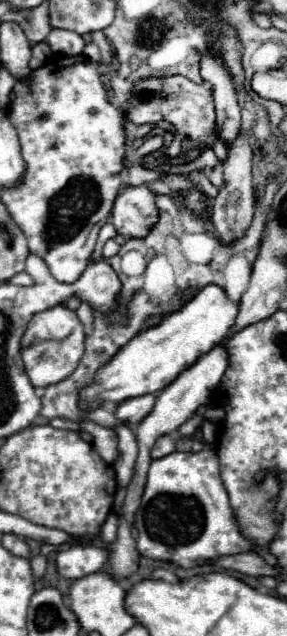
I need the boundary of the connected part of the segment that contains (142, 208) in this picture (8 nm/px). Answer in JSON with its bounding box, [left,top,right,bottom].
[112,186,158,238]

